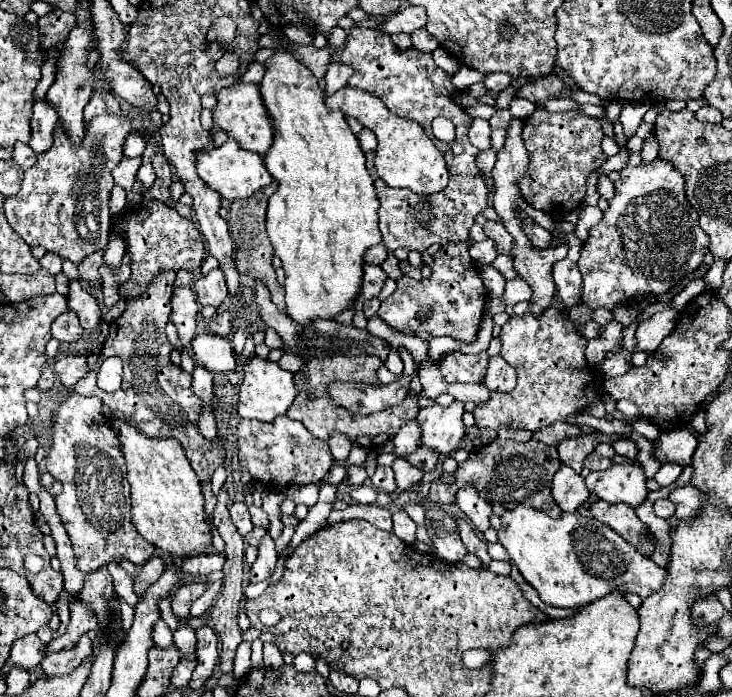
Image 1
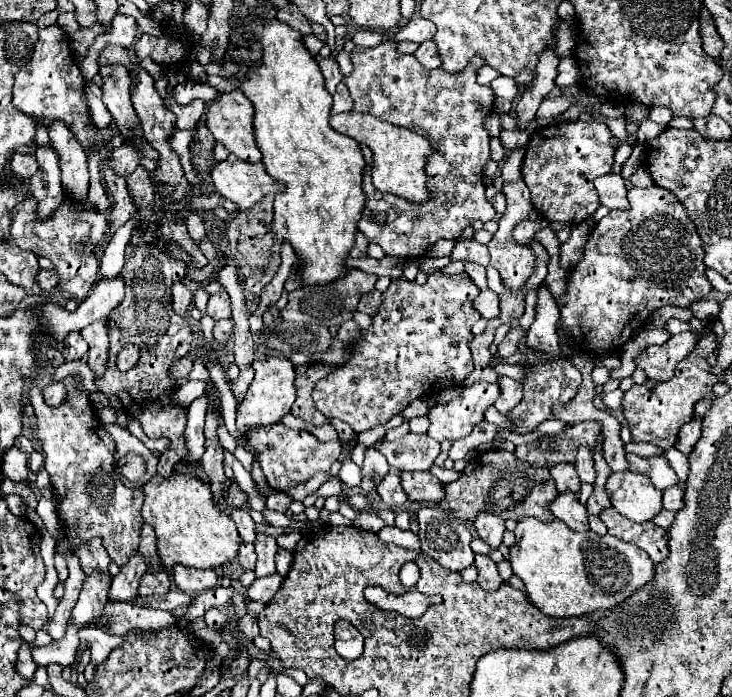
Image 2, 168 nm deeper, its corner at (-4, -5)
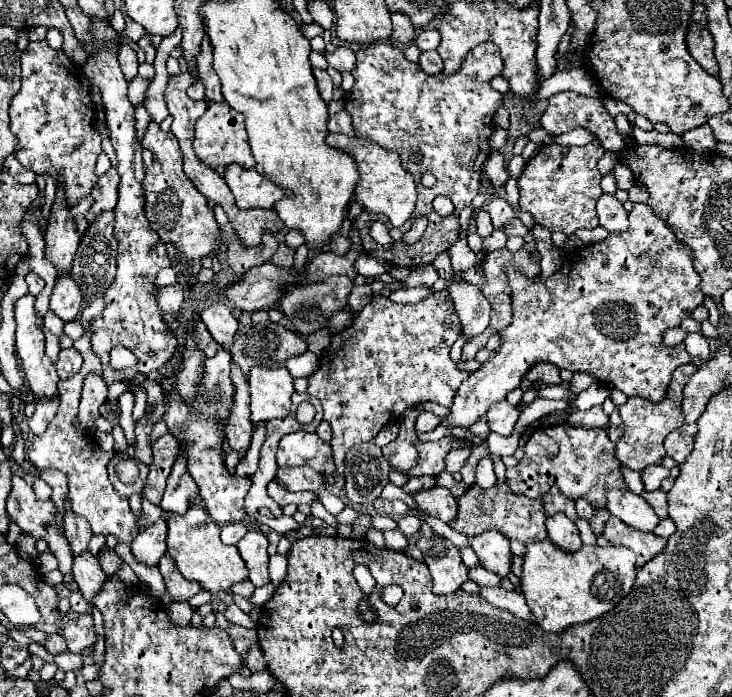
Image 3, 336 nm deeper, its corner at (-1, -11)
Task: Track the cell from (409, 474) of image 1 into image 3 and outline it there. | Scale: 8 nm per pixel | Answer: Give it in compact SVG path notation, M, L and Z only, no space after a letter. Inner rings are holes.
M431 487L413 495L413 499L425 513L441 519L443 523L451 523L457 517L457 499L445 487Z

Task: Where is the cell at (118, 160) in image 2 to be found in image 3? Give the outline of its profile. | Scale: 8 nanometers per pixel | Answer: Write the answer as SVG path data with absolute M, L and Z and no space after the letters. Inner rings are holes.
M111 167L105 175L99 177L99 183L93 187L93 193L91 193L93 195L93 205L85 213L87 227L91 227L95 223L95 219L97 219L99 213L115 209L117 187L119 187L119 175L117 175L115 167Z

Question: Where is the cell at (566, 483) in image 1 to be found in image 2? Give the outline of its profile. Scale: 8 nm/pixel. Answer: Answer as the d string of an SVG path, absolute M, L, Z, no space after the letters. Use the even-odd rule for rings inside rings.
M566 491L566 493L558 495L550 503L550 511L554 513L554 517L564 521L574 531L586 531L588 529L588 511L586 511L586 505L582 505L578 501L576 493L572 493L572 491Z

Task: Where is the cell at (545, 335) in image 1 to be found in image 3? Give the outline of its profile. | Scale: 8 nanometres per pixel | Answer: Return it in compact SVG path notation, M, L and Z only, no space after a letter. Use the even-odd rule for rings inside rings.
M461 447L459 451L451 451L451 455L447 455L447 459L445 459L445 463L447 463L445 469L449 473L457 473L463 467L465 459L469 457L469 453L471 453L471 447Z

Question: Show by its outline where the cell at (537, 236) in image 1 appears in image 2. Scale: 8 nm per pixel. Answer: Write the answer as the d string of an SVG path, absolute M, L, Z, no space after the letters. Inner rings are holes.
M538 219L538 221L520 221L514 231L512 231L512 237L516 239L516 243L520 245L528 245L528 241L534 239L536 231L544 229L544 227L550 227L550 223L546 223L546 219Z

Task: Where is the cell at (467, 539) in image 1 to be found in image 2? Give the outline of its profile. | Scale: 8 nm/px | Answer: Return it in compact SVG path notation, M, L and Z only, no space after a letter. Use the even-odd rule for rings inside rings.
M474 555L474 567L478 569L478 583L482 585L482 589L486 591L494 591L498 589L498 585L502 585L504 581L500 579L498 571L496 571L496 563L488 557L488 555Z

